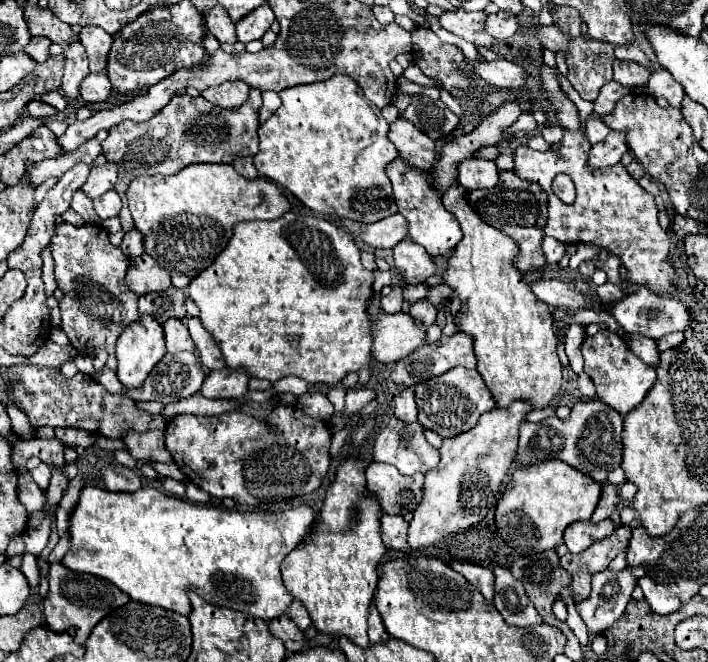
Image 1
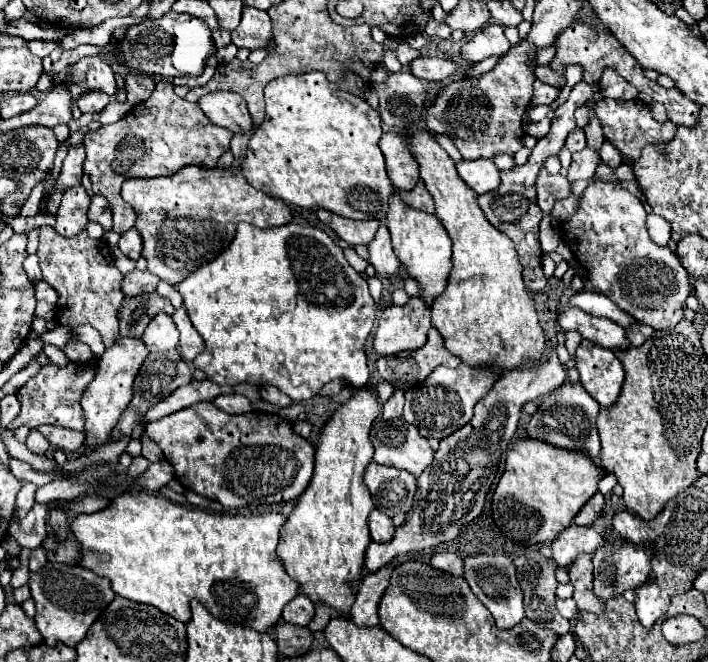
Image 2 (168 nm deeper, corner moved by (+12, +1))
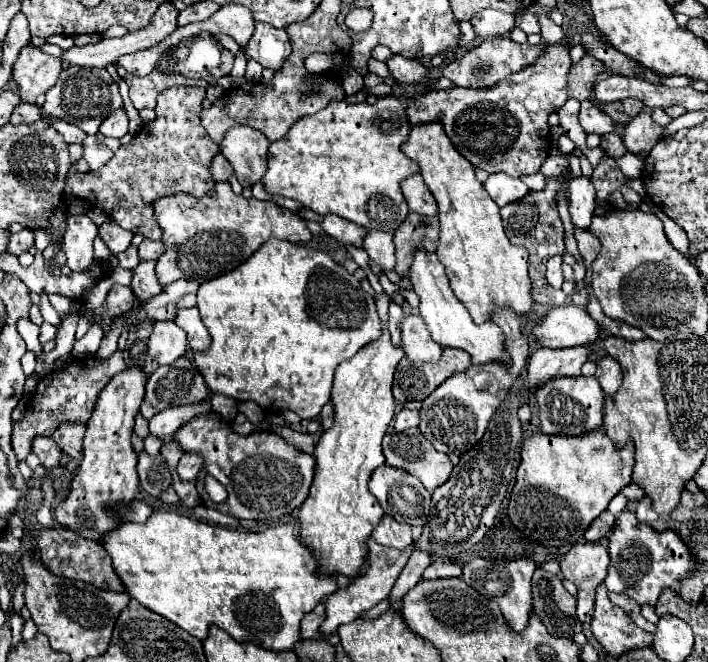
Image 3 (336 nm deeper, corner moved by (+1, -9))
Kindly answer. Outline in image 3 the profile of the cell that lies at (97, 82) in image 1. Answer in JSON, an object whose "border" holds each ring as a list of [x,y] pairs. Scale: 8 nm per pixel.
{"border":[[[123,109],[115,111],[115,115],[109,115],[99,129],[99,133],[103,133],[105,137],[115,137],[115,139],[121,139],[127,131],[129,131],[129,119]]]}

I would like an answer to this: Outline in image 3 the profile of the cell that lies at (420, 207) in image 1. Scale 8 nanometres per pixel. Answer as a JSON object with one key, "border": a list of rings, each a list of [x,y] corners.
{"border":[[[435,253],[415,257],[415,263],[411,265],[409,277],[411,277],[411,283],[413,283],[413,291],[421,299],[419,311],[421,311],[421,317],[423,317],[425,325],[429,327],[429,333],[431,333],[433,341],[437,341],[441,347],[455,347],[455,349],[467,351],[471,355],[473,365],[483,365],[483,363],[511,365],[511,357],[507,355],[507,349],[505,349],[503,331],[493,321],[491,323],[481,323],[481,325],[473,323],[469,311],[463,307],[463,303],[459,303],[459,299],[451,291],[449,279],[445,275],[445,267],[439,263]]]}

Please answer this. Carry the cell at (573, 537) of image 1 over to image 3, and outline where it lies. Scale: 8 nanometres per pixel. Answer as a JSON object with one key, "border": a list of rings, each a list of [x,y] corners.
{"border":[[[577,543],[561,559],[561,573],[579,589],[577,593],[577,617],[581,623],[591,621],[595,607],[595,587],[605,581],[609,567],[609,555],[603,545]]]}

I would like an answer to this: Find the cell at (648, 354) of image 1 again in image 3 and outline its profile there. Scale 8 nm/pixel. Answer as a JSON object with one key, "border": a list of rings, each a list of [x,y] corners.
{"border":[[[563,305],[553,307],[541,323],[533,327],[533,337],[539,345],[549,349],[575,347],[583,343],[593,343],[599,339],[599,323],[589,317],[585,307]]]}

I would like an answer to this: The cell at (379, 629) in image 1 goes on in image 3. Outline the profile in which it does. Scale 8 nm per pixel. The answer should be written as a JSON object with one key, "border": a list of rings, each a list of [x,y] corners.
{"border":[[[415,549],[413,551],[413,555],[409,557],[407,565],[403,567],[397,583],[393,585],[393,591],[391,591],[391,607],[401,607],[401,597],[419,583],[421,575],[423,575],[423,571],[425,571],[425,567],[429,563],[431,563],[431,555],[427,551],[421,551],[421,549]]]}

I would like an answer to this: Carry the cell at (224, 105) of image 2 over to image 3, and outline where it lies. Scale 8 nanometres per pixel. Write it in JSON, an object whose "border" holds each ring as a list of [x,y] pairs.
{"border":[[[233,127],[221,143],[221,153],[231,163],[237,181],[243,187],[259,183],[267,171],[269,141],[251,127]]]}

